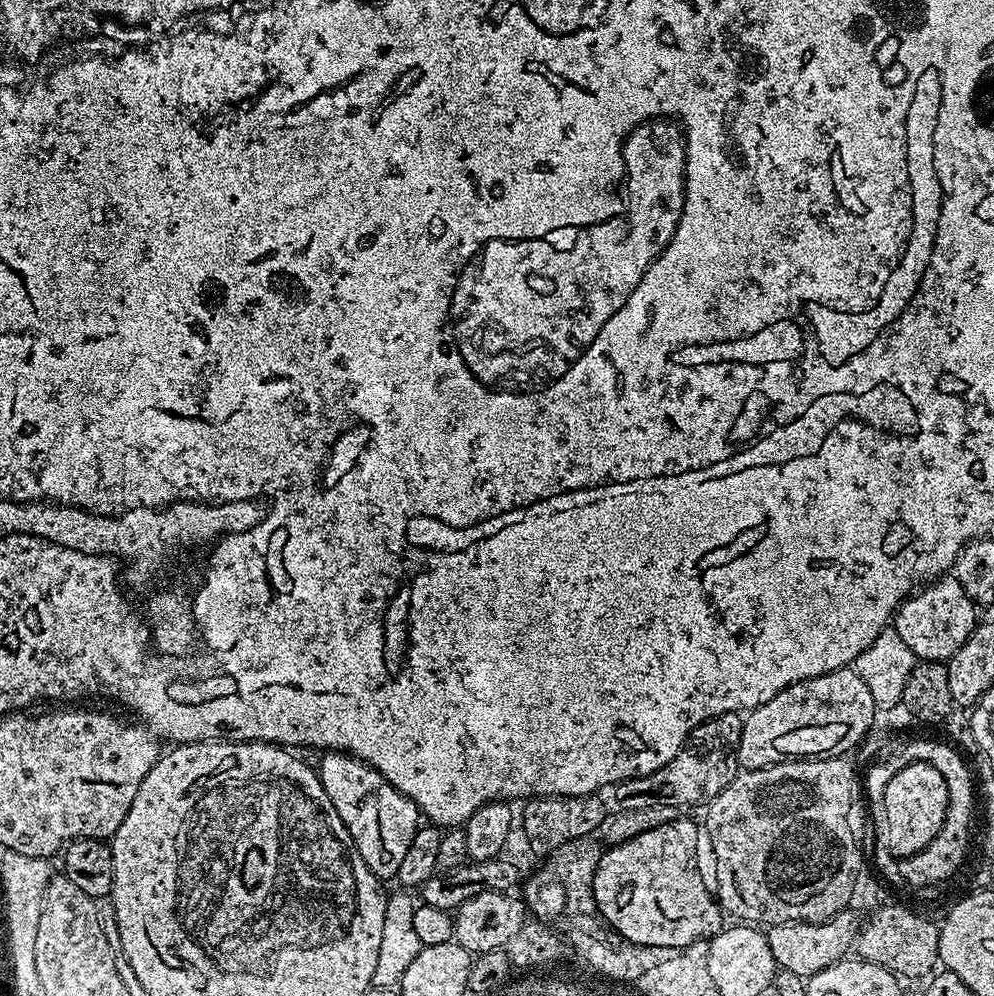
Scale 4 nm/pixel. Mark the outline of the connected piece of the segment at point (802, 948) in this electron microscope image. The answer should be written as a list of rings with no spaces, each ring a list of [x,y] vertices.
[[[845,910],[823,924],[803,924],[802,922],[782,922],[771,925],[766,935],[770,942],[770,954],[774,954],[777,969],[785,968],[790,974],[810,977],[818,974],[826,966],[836,964],[849,955],[858,931],[857,921],[852,921],[853,913]]]

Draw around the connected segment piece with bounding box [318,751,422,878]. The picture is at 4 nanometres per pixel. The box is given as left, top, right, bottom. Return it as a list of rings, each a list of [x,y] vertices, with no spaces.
[[[325,751],[321,756],[324,757],[318,763],[318,775],[326,790],[326,798],[330,798],[334,810],[338,810],[338,818],[342,818],[358,854],[362,854],[362,862],[366,862],[366,866],[378,878],[395,877],[398,866],[402,866],[406,850],[410,850],[410,842],[414,842],[416,829],[421,827],[419,808],[410,797],[403,796],[398,789],[390,786],[383,774],[376,768],[371,768],[365,760],[357,760],[342,752]]]

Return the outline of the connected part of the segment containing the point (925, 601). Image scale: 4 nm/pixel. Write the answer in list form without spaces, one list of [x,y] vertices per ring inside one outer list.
[[[945,574],[939,580],[931,581],[912,593],[901,604],[894,617],[894,627],[899,637],[916,656],[917,661],[939,660],[946,662],[970,638],[976,628],[978,617],[977,605],[968,597],[966,590],[956,581],[955,575]]]

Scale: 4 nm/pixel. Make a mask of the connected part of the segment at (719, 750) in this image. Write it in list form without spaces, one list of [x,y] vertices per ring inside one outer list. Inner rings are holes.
[[[727,712],[706,720],[692,731],[691,736],[678,750],[676,757],[666,766],[654,770],[654,774],[623,780],[611,789],[611,807],[622,810],[646,810],[646,806],[674,806],[678,810],[692,808],[695,804],[706,806],[736,777],[738,765],[734,751],[734,738],[742,734],[744,716],[739,712]]]

